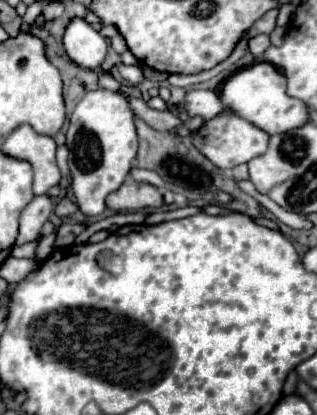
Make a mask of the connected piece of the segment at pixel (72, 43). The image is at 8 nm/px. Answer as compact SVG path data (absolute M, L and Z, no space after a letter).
M73 18L67 24L63 46L75 64L89 70L101 66L107 54L105 38L97 30L93 30L93 26L85 22L85 18Z

